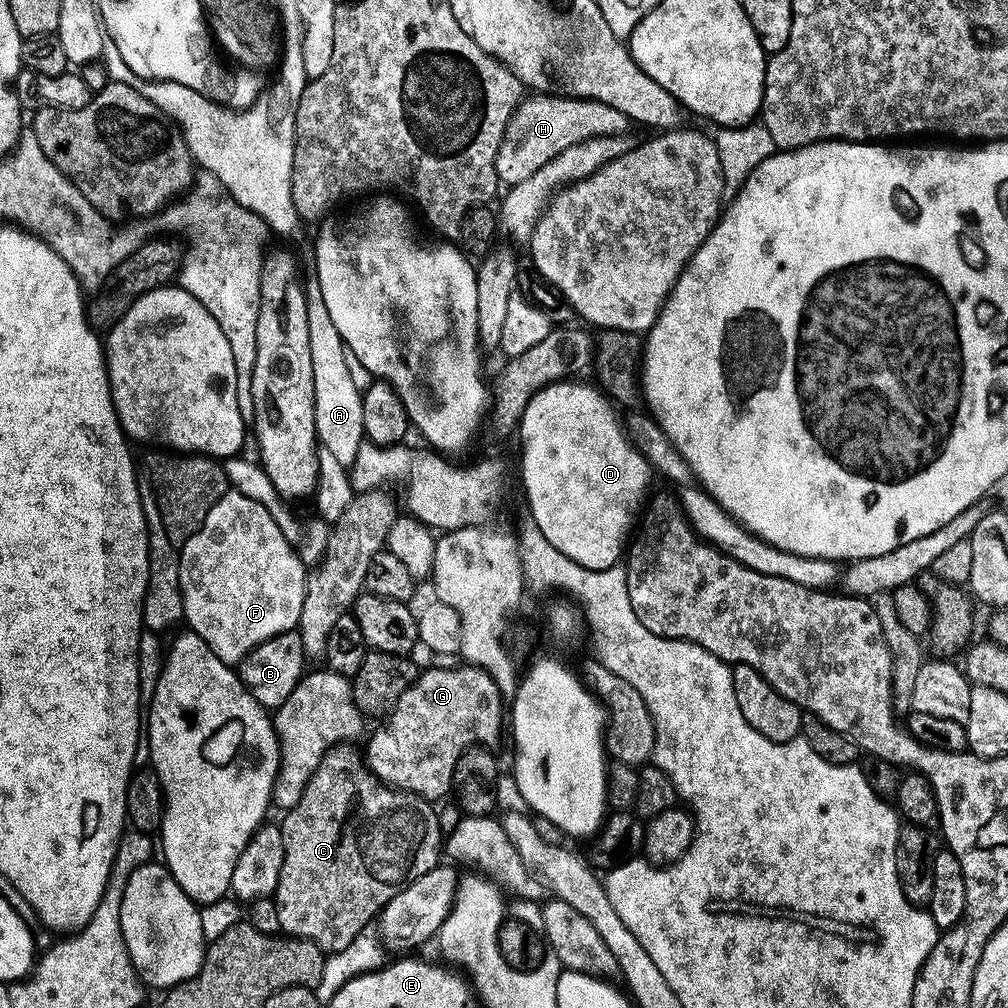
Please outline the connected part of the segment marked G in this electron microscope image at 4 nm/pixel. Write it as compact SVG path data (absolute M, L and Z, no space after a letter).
M461 666L462 668L432 668L421 671L420 677L413 682L406 690L406 694L402 694L402 698L398 698L396 703L396 711L387 717L386 722L372 736L372 741L368 744L368 752L366 748L366 764L373 776L377 779L387 782L391 787L405 792L415 792L417 796L424 797L429 802L436 802L439 796L449 795L450 789L453 787L452 775L456 772L456 763L466 749L473 746L492 746L495 740L500 736L500 727L506 724L506 700L500 695L499 688L494 682L494 678L481 668L471 666Z

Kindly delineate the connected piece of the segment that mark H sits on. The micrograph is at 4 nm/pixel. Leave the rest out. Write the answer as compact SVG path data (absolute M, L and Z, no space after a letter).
M538 92L523 97L508 123L507 134L495 159L495 172L505 187L524 182L569 146L591 137L620 136L630 128L628 116L622 114L622 110L614 110L614 106L573 96L562 99L542 95Z

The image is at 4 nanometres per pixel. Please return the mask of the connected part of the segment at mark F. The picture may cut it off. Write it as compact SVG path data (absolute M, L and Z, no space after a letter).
M231 490L222 498L218 498L218 502L214 502L210 514L206 514L206 522L202 522L198 534L191 536L185 544L179 545L178 551L180 556L181 596L184 603L183 623L191 631L196 632L198 638L202 638L202 642L206 642L206 646L210 646L210 650L214 650L214 654L218 654L218 658L222 658L224 664L229 666L239 665L240 661L250 654L250 650L254 650L259 644L274 638L278 634L293 631L299 625L302 602L304 601L306 565L300 561L300 555L296 553L294 545L285 538L282 530L278 530L278 522L274 522L274 518L270 518L270 510L266 510L266 506L254 502L254 498L246 498L246 494Z

